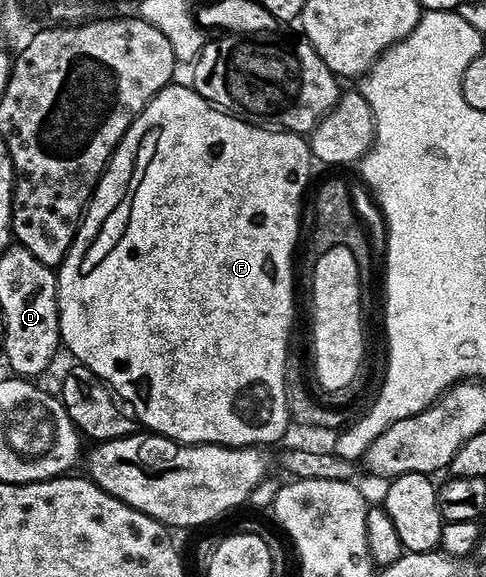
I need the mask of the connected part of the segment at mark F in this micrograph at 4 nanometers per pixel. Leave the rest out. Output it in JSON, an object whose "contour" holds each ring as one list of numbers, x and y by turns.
{"contour":[[170,83,170,84,169,84,169,85,168,85,168,86,166,86,166,88,165,88,165,89,163,89,163,90,162,90,162,91,158,91,158,95,154,95,154,99,150,99,150,103,146,103,146,107,145,107,145,108,144,108,144,109,143,109,143,111,141,111,141,112,140,112,140,114,138,114,138,116,137,116,137,117,136,117,136,118,135,118,135,119,134,119,134,123,133,123,133,124,132,124,132,126,130,126,130,128,128,128,128,130,127,130,127,131,126,131,126,135,125,135,125,136,124,136,124,137,123,137,123,138,122,138,122,140,121,140,121,141,120,141,120,142,119,142,119,143,118,143,118,147,117,147,117,148,116,148,116,150,115,150,115,151,113,151,113,153,112,153,112,157,111,157,111,158,110,158,110,160,108,160,108,166,106,166,106,168,105,168,105,169,104,169,104,173,103,173,103,174,102,174,102,176,101,176,101,177,100,177,100,181,99,181,99,182,98,182,98,183,97,183,97,184,96,184,96,189,95,189,95,191,94,191,94,192,92,192,92,199,91,199,91,201,89,201,89,202,88,202,88,208,87,208,87,209,85,209,85,210,84,210,84,215,83,215,83,217,81,217,81,218,80,218,80,220,79,220,79,222,78,222,78,228,77,228,77,231,76,231,76,238,74,238,74,240,72,240,72,245,71,245,71,246,70,246,70,247,69,247,69,248,68,248,68,253,67,253,67,255,65,255,65,256,64,256,64,262,62,262,62,263,61,263,61,265,59,265,59,267,58,267,58,268,57,268,57,269,56,269,56,279,57,279,57,311,59,311,59,313,60,313,60,340,61,340,61,342,62,342,62,345,63,345,63,348,64,348,64,349,65,349,65,350,66,350,66,349,67,349,67,348,68,348,68,349,69,349,69,351,70,351,70,352,72,352,72,353,73,353,73,355,74,355,74,356,76,356,76,358,75,358,75,360,76,360,76,361,77,361,77,362,80,362,80,363,82,363,82,364,84,364,84,365,85,365,85,366,86,366,86,367,87,367,87,368,88,368,88,370,90,370,90,372,91,372,91,373,92,373,92,375,93,375,93,377,95,377,95,378,96,378,96,380,97,380,97,381,99,381,99,382,101,382,101,383,103,383,103,384,105,384,105,385,107,385,107,386,108,386,108,388,109,388,109,389,111,389,111,390,112,390,112,392,113,392,113,394,115,394,115,396,116,396,116,397,117,397,117,398,119,398,119,400,120,400,120,401,121,401,121,402,124,402,124,403,126,403,126,405,127,405,127,401,128,401,128,405,129,405,129,406,128,406,128,405,127,405,127,408,128,408,128,409,129,409,129,410,130,410,130,413,131,413,131,416,132,416,132,417,133,417,133,418,135,418,135,420,136,420,136,421,137,421,137,422,139,422,139,424,140,424,140,421,141,421,141,423,142,423,142,424,144,424,144,425,141,425,141,426,143,426,143,428,144,428,144,429,145,429,145,430,147,430,147,432,150,432,150,433,161,433,161,435,162,435,162,436,164,436,164,437,168,437,168,438,169,438,169,439,170,439,170,440,171,440,171,441,178,441,178,442,180,442,180,444,182,444,182,445,226,445,226,446,229,446,229,447,268,447,268,444,270,444,270,443,271,443,271,441,276,441,276,440,278,440,278,439,279,439,279,437,280,437,280,436,282,436,282,435,283,435,283,433,284,433,284,432,286,432,286,431,287,431,287,429,288,429,288,425,289,425,289,426,290,426,290,414,289,414,289,411,288,411,288,387,287,387,287,384,286,384,286,376,285,376,285,377,284,377,284,372,286,372,286,371,287,371,287,369,288,369,288,332,290,332,290,331,291,331,291,329,292,329,292,316,294,316,294,315,295,315,295,313,296,313,296,293,295,293,295,291,294,291,294,290,292,290,292,252,294,252,294,251,295,251,295,249,296,249,296,240,298,240,298,239,299,239,299,237,300,237,300,200,302,200,302,199,303,199,303,197,304,197,304,188,306,188,306,187,307,187,307,185,308,185,308,176,310,176,310,175,311,175,311,173,312,173,312,165,313,165,313,166,314,166,314,158,313,158,313,156,312,156,312,151,311,151,311,148,310,148,310,145,309,145,309,142,308,142,308,141,307,141,307,140,305,140,305,138,304,138,304,137,303,137,303,136,301,136,301,134,299,134,299,133,290,133,290,132,287,132,287,131,285,131,285,130,283,130,283,129,277,129,277,128,275,128,275,127,265,127,265,126,264,126,264,125,263,125,263,124,260,124,260,123,253,123,253,122,251,122,251,121,249,121,249,120,247,120,247,119,245,119,245,118,242,118,242,117,238,117,238,116,235,116,235,115,233,115,233,114,231,114,231,113,229,113,229,112,227,112,227,111,225,111,225,110,223,110,223,109,217,109,217,108,216,108,216,106,214,106,214,105,211,105,211,103,210,103,210,102,208,102,208,101,207,101,207,100,206,100,206,99,202,99,202,95,198,95,198,94,197,94,197,93,196,93,196,90,195,90,195,89,193,89,193,88,191,88,191,87,189,87,189,86,188,86,188,85,187,85,187,84,184,84,184,85,185,85,185,86,184,86,184,85,176,85,176,84,177,84,177,83]]}

